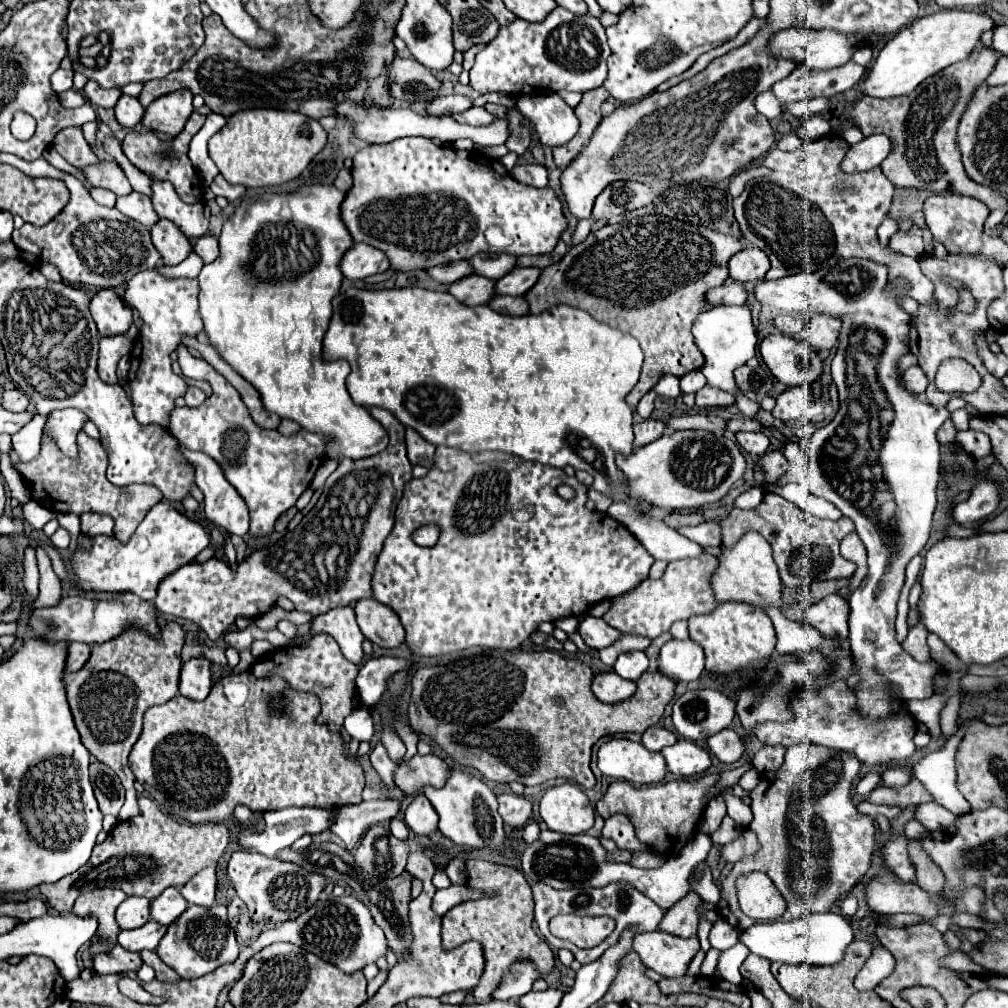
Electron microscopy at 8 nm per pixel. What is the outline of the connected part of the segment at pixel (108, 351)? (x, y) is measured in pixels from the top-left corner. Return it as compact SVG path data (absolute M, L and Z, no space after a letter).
M113 336L113 338L101 338L99 342L99 376L107 384L115 384L115 368L123 354L129 354L133 348L133 342L125 336Z

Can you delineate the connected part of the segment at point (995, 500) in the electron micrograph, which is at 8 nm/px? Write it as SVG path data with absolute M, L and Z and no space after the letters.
M983 476L971 496L965 502L959 502L951 508L949 516L957 524L973 524L979 522L995 512L999 504L999 484L991 482L987 476Z

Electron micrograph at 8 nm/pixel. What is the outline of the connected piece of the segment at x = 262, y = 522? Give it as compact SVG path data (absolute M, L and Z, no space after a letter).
M179 346L177 352L179 352L177 361L183 375L195 380L208 381L212 387L213 394L197 408L175 408L171 412L171 432L173 432L173 436L183 446L187 446L189 450L201 450L201 452L209 454L211 458L215 458L221 464L227 480L235 486L235 490L241 494L241 498L249 506L249 512L251 512L249 534L251 536L267 536L267 534L271 534L273 526L275 526L275 520L285 510L295 506L297 498L307 490L307 486L313 480L317 468L327 458L325 456L325 436L317 436L317 434L307 432L303 428L297 434L293 434L293 436L283 436L277 430L269 432L265 428L257 428L257 424L253 424L253 418L249 416L249 410L245 408L239 392L215 368L211 368L205 360L193 358L187 352L185 346Z

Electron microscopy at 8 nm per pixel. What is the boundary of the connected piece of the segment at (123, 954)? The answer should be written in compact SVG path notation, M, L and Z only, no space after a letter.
M115 944L109 952L101 952L93 956L93 970L97 974L121 974L129 970L137 970L143 964L139 952L129 952Z

